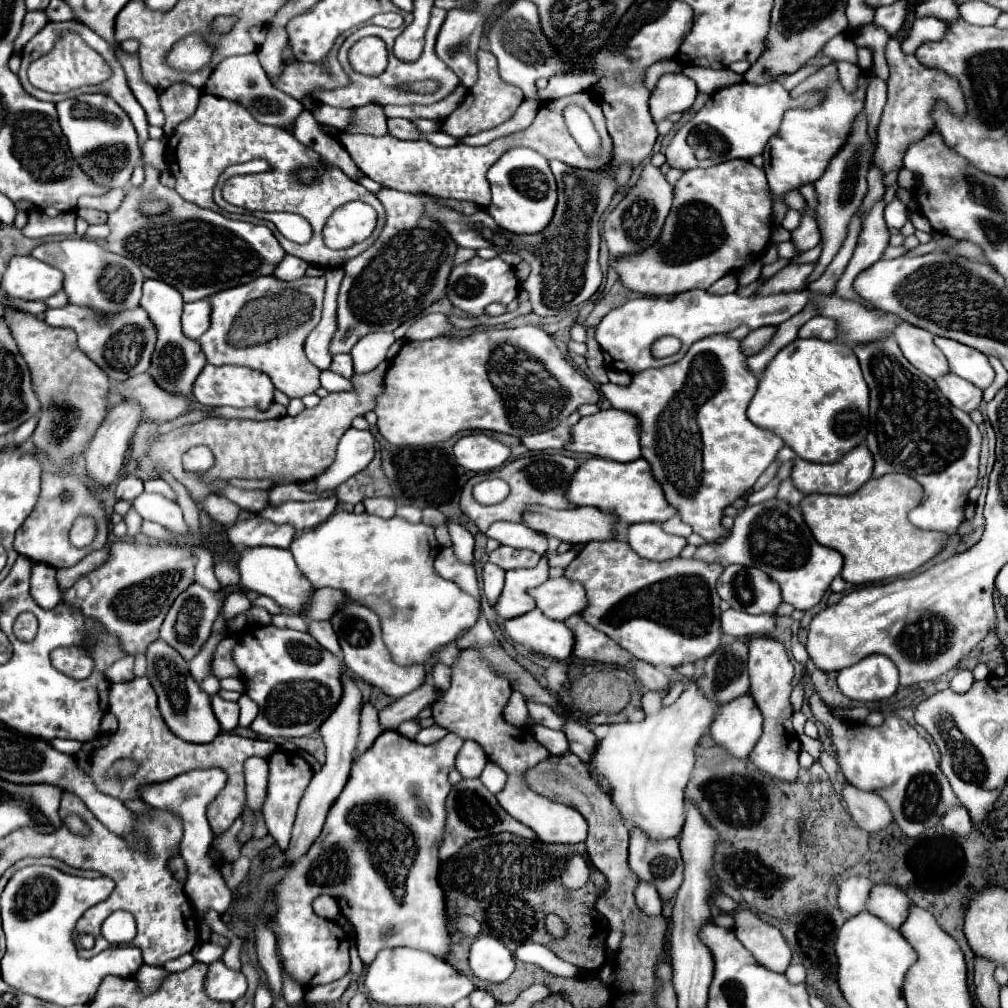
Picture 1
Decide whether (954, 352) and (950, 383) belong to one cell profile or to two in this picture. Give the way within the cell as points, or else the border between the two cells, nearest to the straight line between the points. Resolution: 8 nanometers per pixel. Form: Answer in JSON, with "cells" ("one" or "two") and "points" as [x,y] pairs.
{"cells":"two","points":[[950,371],[971,382],[971,384],[974,384],[982,391]]}

